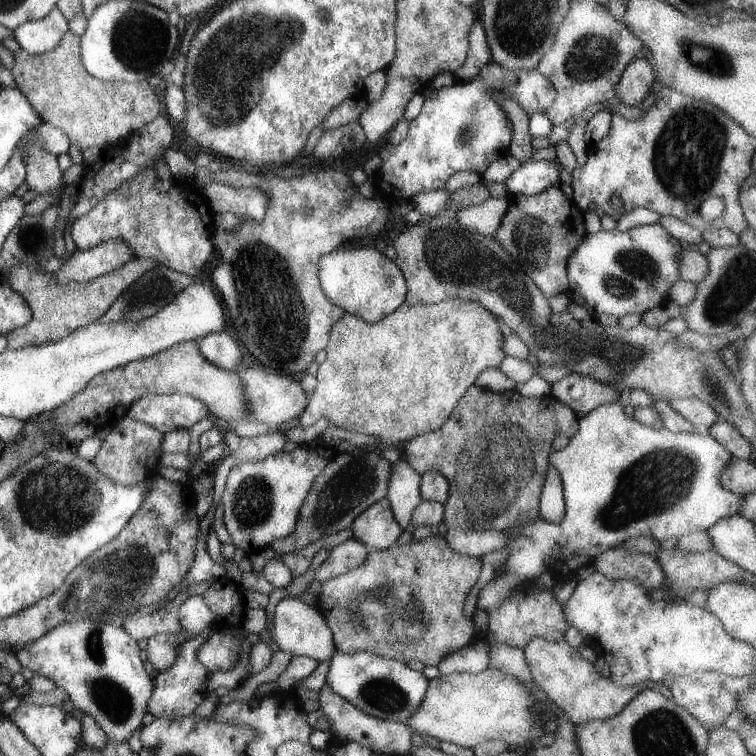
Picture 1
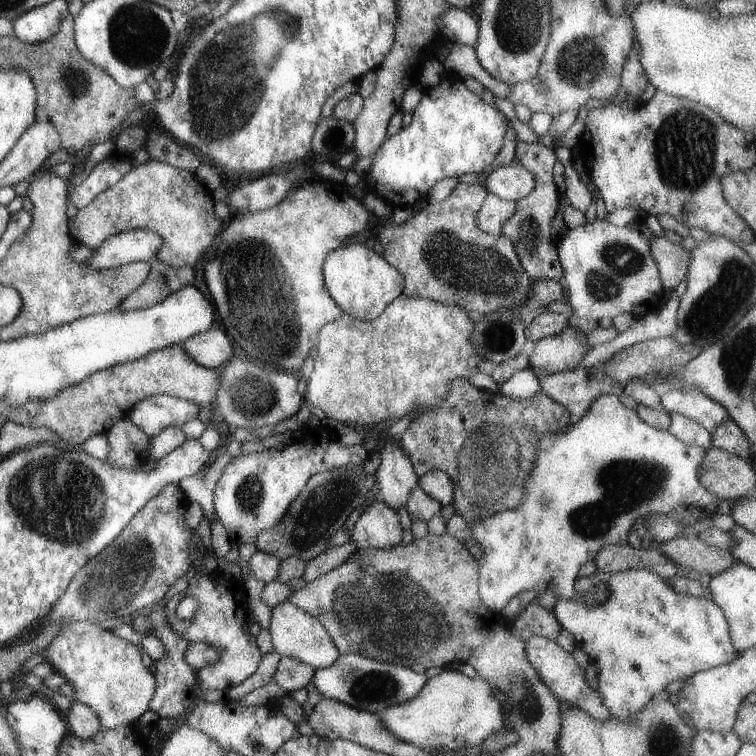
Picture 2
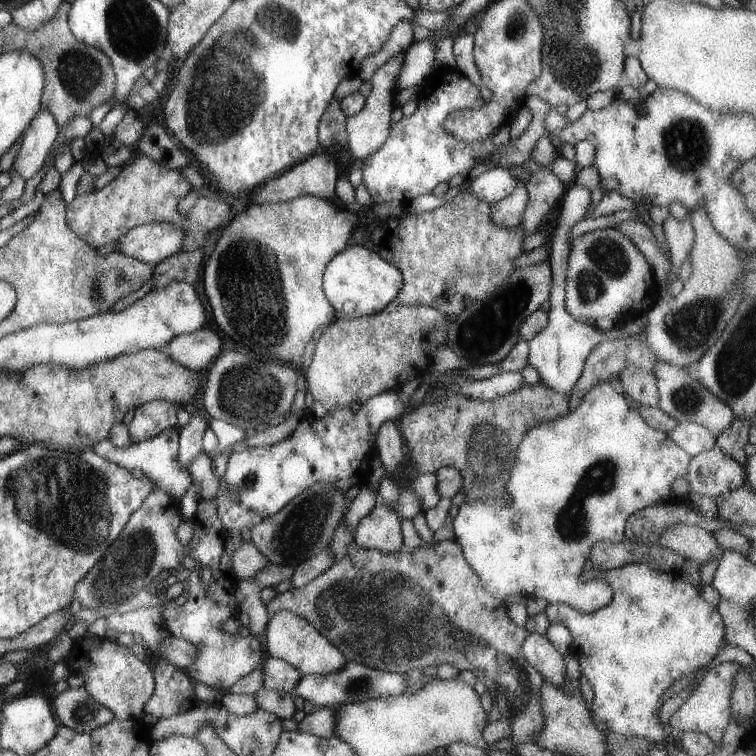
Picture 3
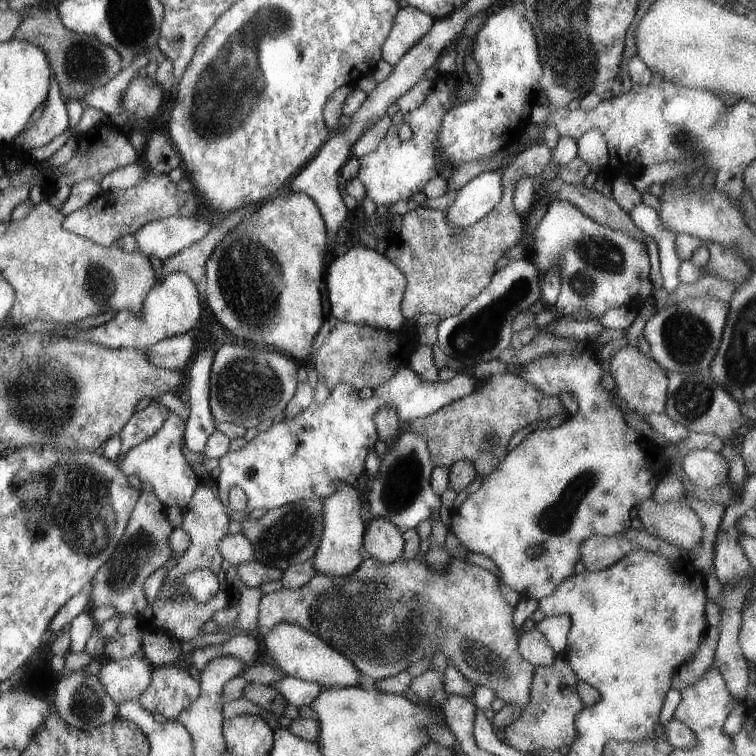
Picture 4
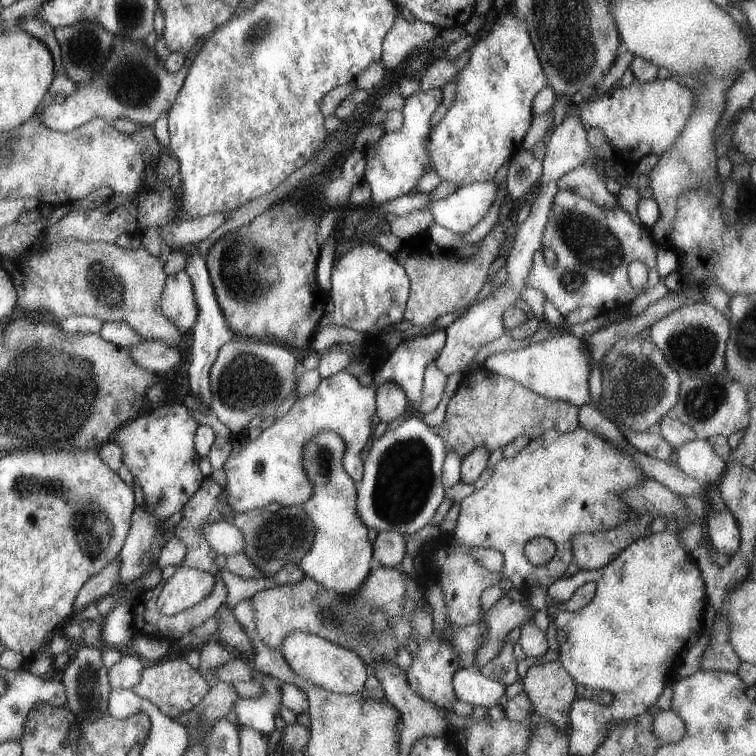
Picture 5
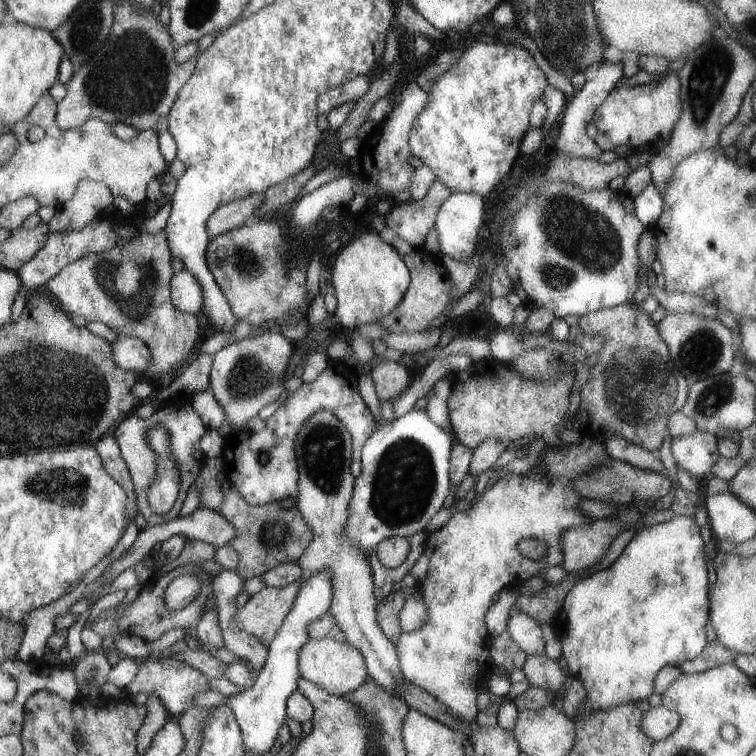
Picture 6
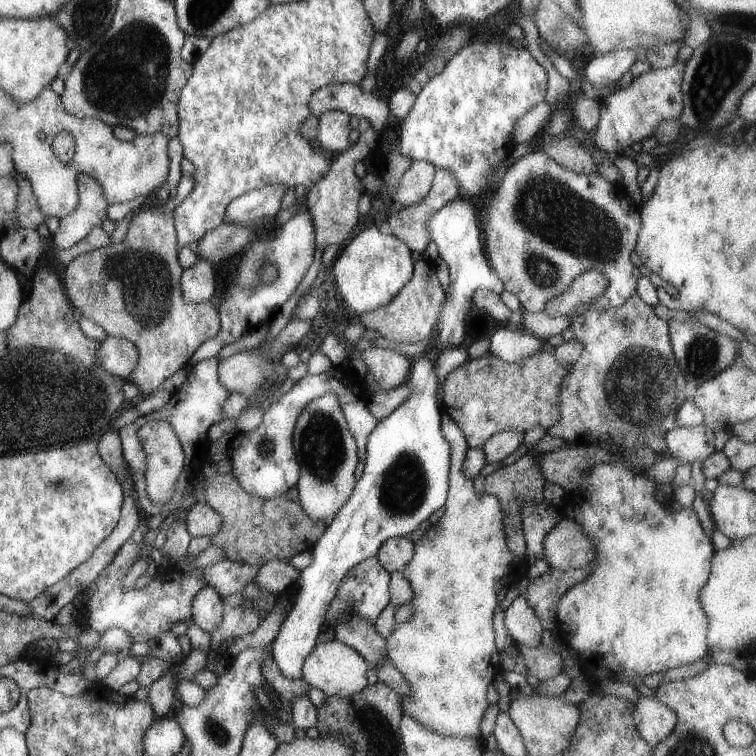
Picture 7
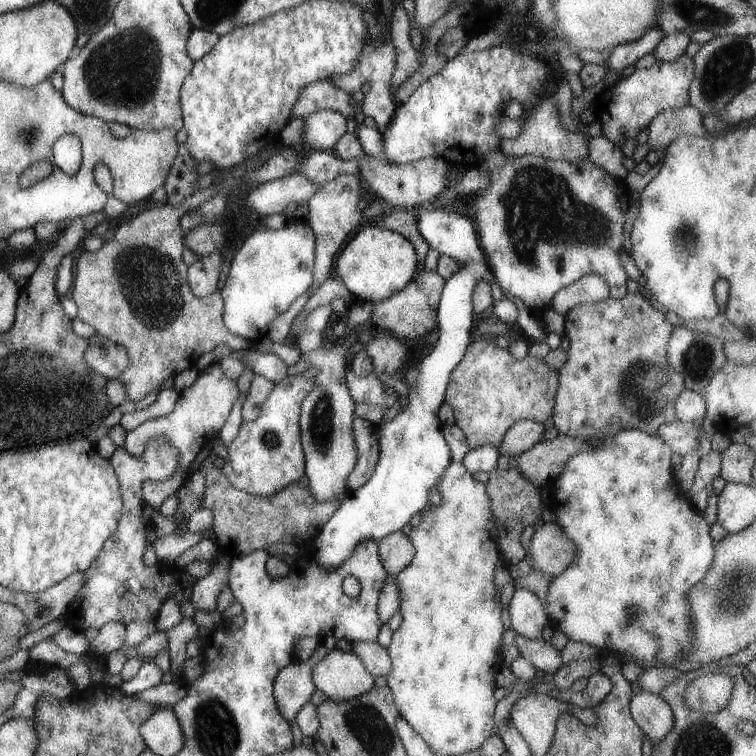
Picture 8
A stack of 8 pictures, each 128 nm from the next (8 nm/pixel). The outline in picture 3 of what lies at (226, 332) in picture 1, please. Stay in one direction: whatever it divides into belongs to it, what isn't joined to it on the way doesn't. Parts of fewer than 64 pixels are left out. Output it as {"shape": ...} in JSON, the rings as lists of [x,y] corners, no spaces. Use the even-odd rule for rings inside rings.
{"shape":[[[202,327],[199,331],[177,336],[161,350],[184,368],[205,372],[222,354],[222,346],[222,339],[216,332]]]}

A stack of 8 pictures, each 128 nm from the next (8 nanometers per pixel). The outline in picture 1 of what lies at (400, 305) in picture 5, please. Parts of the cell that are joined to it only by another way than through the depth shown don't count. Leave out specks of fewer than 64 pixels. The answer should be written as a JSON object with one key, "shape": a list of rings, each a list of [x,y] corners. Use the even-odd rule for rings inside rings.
{"shape":[[[342,246],[336,252],[323,256],[319,262],[319,279],[324,296],[332,304],[370,324],[392,314],[407,296],[407,282],[398,265],[371,247]]]}

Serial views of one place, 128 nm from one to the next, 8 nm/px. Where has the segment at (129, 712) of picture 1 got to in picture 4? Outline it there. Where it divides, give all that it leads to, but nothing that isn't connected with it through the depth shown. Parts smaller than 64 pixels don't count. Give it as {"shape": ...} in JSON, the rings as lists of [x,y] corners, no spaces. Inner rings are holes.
{"shape":[[[140,654],[122,659],[102,660],[98,680],[104,692],[116,702],[138,700],[152,682],[153,665]]]}

